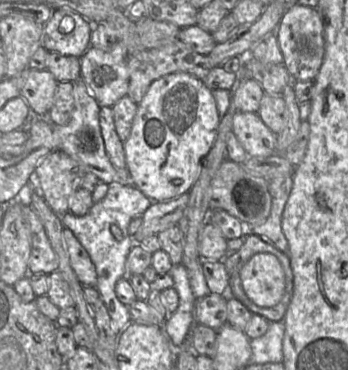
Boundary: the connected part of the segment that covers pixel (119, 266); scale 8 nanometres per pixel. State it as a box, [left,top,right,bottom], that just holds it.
[61,183,152,336]

